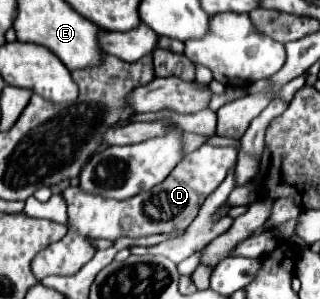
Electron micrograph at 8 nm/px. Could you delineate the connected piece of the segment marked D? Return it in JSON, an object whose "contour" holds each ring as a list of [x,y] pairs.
{"contour":[[[203,144],[195,152],[187,154],[161,184],[131,196],[129,200],[109,200],[101,194],[93,196],[89,192],[81,192],[79,186],[69,186],[63,192],[69,214],[69,232],[59,242],[53,242],[35,256],[31,266],[33,274],[37,280],[43,280],[51,274],[75,274],[95,254],[95,250],[89,246],[89,238],[115,240],[121,236],[149,236],[187,228],[195,220],[203,200],[225,180],[235,164],[237,148]]]}

